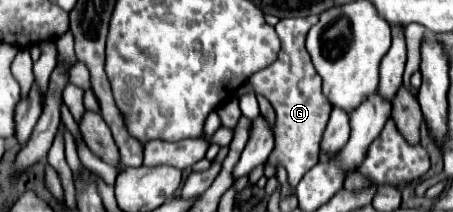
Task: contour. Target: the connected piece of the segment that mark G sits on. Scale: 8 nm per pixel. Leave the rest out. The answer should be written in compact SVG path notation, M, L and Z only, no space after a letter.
M306 16L306 18L282 18L276 24L276 32L282 42L282 50L278 54L278 60L270 64L268 68L256 72L250 78L250 84L254 86L254 92L266 96L276 112L274 132L276 132L276 146L272 154L268 156L268 162L272 166L284 166L288 172L290 186L298 186L302 176L318 164L320 154L320 140L322 132L326 128L328 116L330 116L330 104L320 92L320 78L318 72L312 66L312 60L306 52L304 40L308 30L316 24L318 16Z

